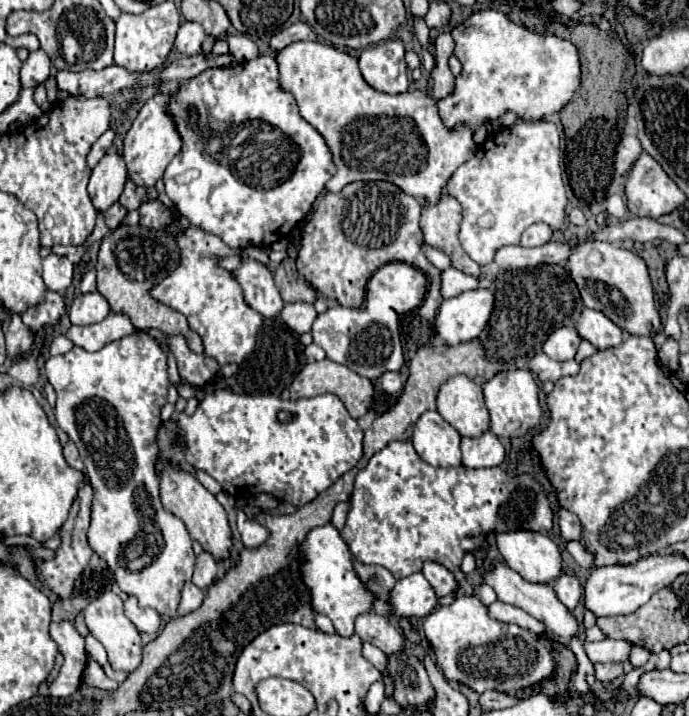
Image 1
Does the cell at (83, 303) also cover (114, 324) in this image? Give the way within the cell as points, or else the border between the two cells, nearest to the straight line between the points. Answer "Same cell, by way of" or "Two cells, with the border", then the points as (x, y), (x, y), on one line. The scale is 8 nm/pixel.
Two cells, with the border (72, 325), (87, 326), (90, 324), (97, 324), (98, 322), (104, 320), (104, 318), (107, 318), (110, 315), (111, 311)

